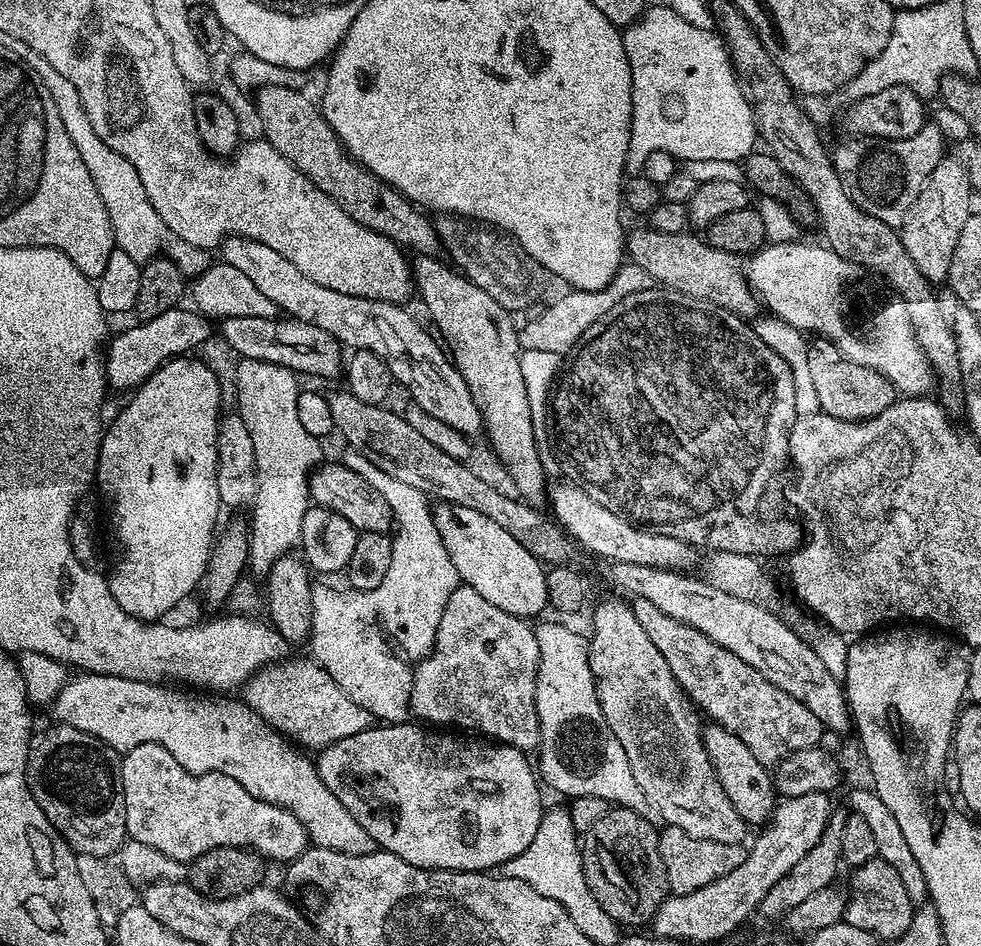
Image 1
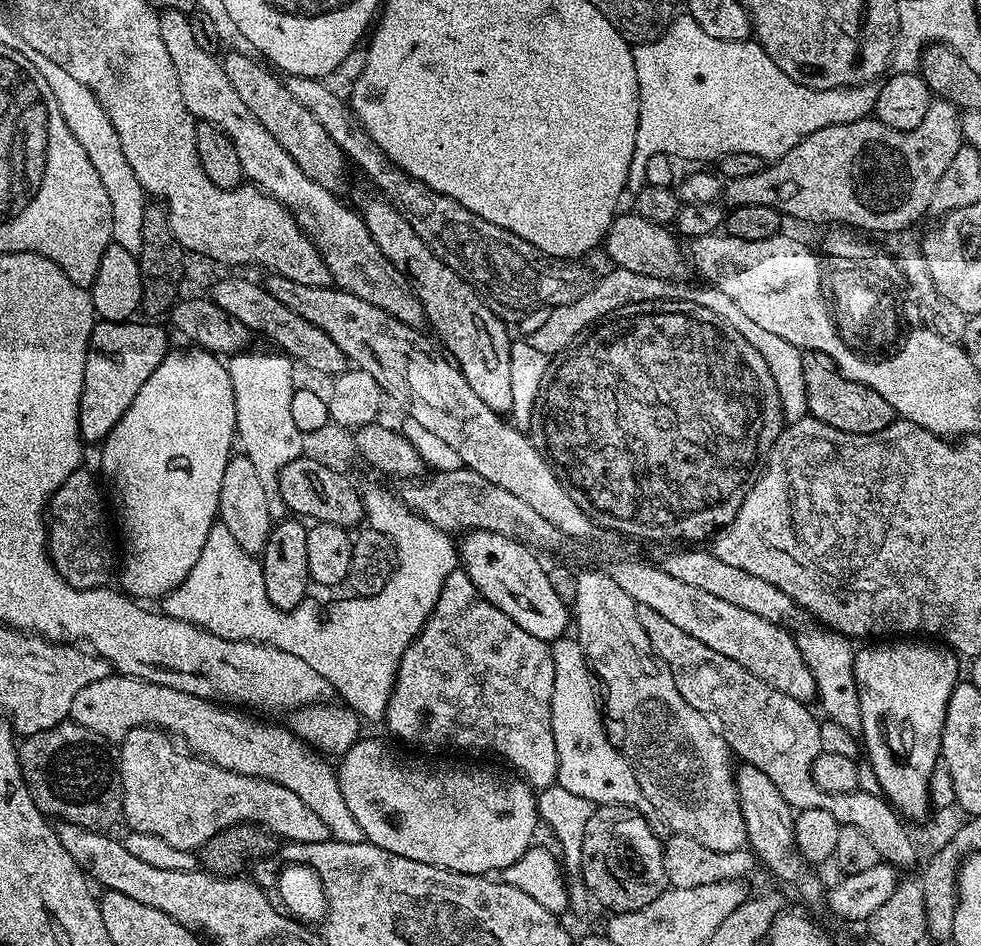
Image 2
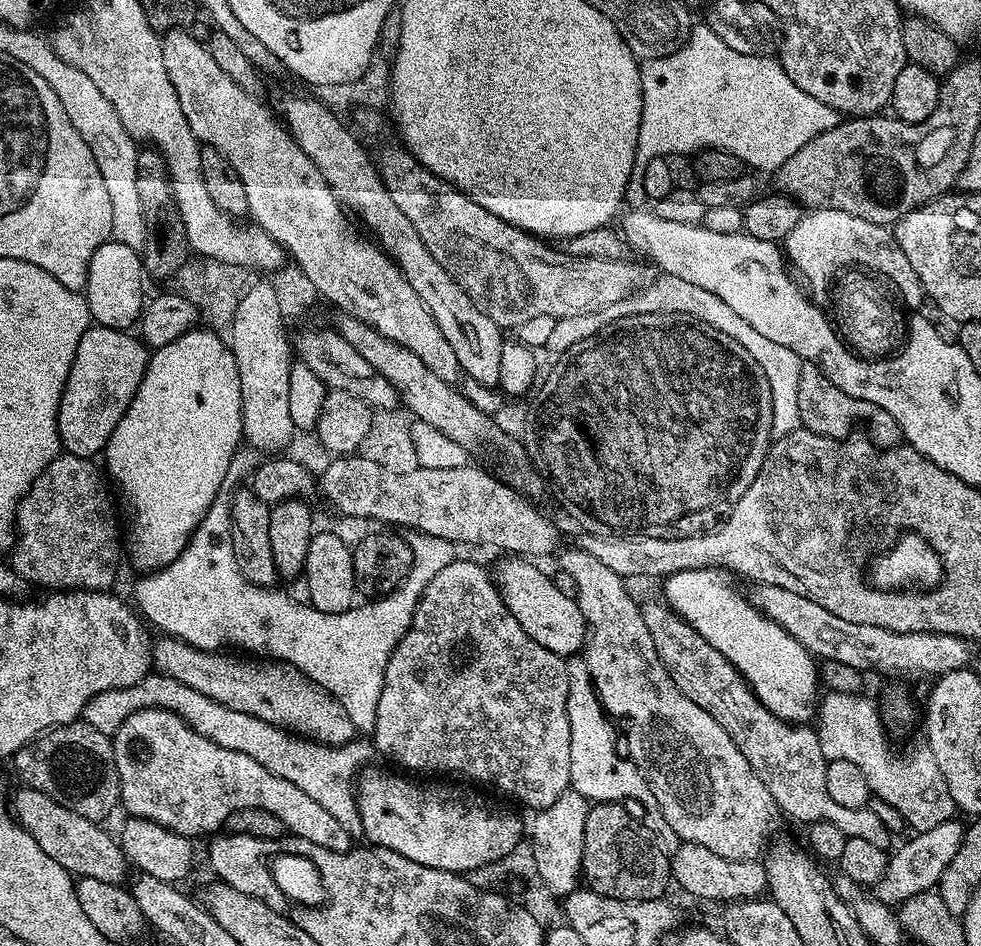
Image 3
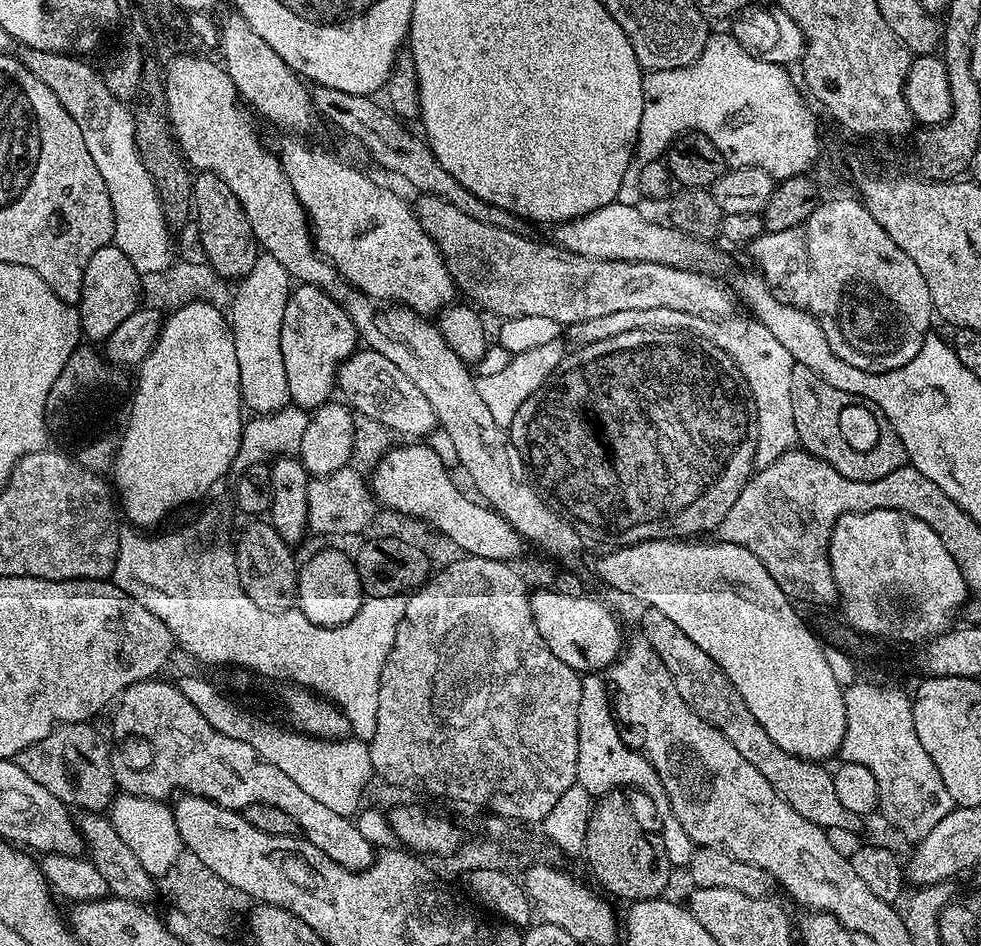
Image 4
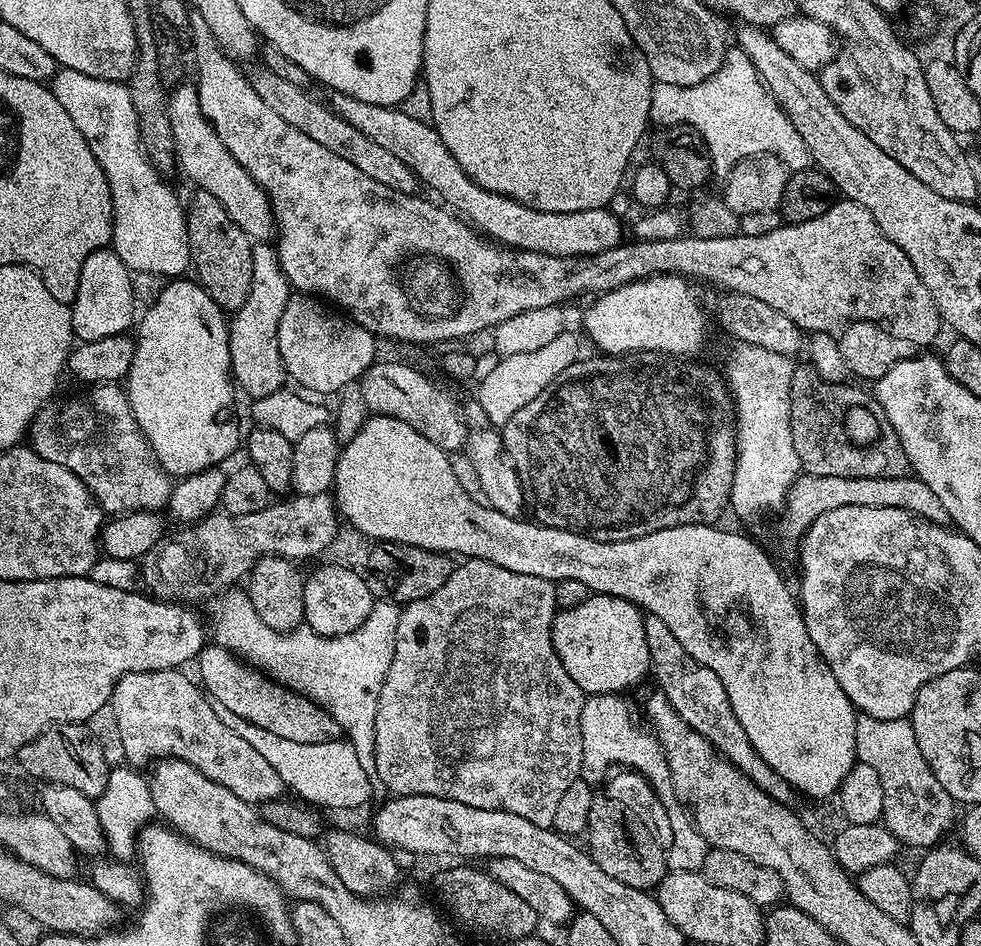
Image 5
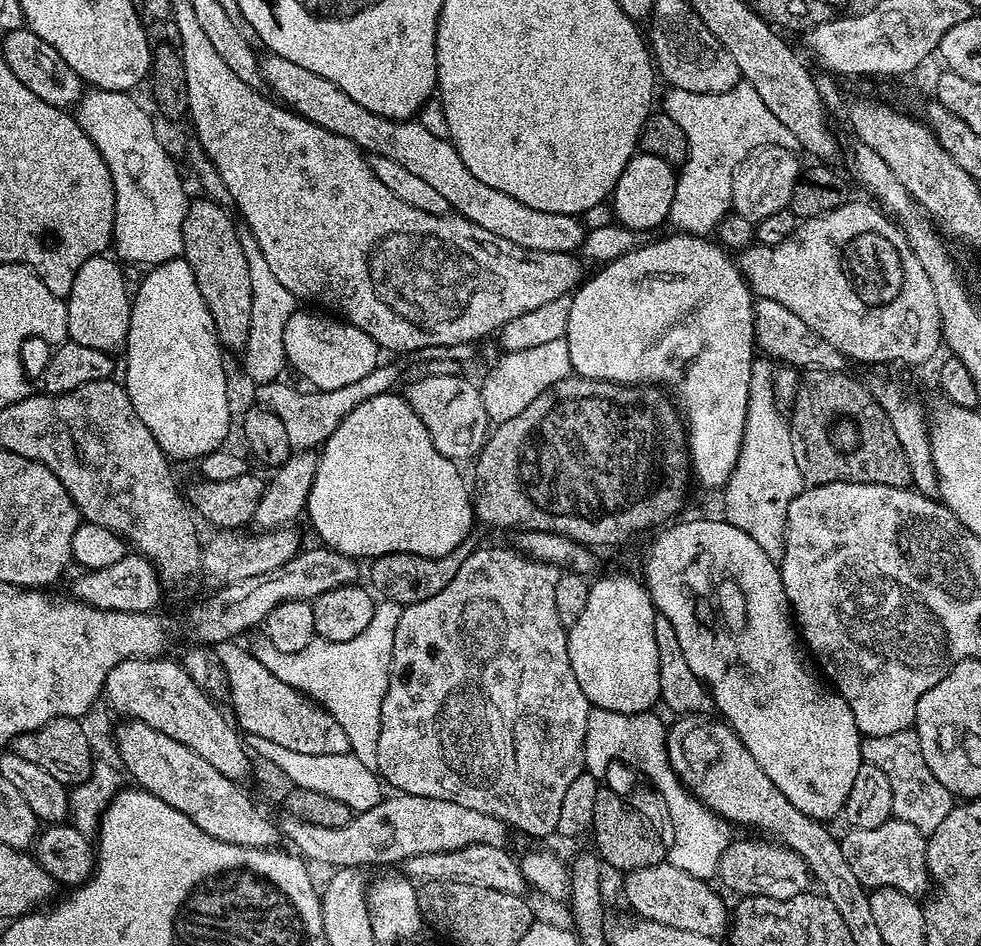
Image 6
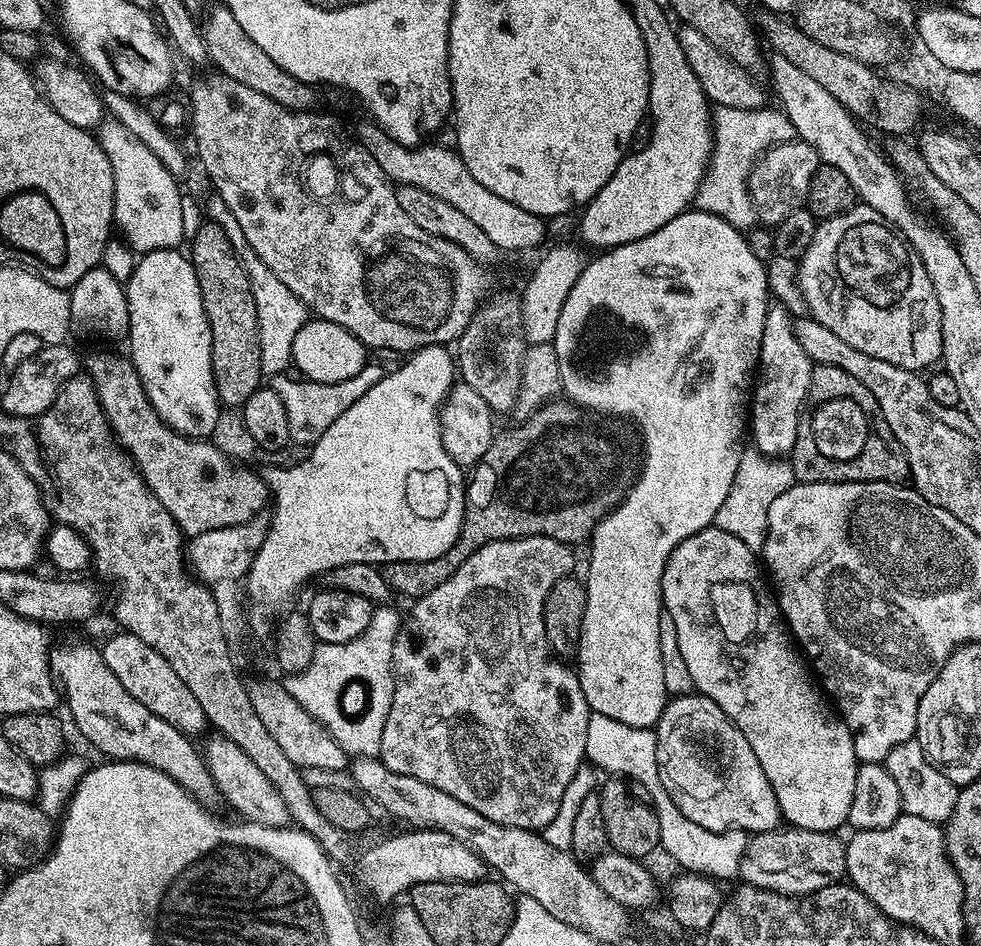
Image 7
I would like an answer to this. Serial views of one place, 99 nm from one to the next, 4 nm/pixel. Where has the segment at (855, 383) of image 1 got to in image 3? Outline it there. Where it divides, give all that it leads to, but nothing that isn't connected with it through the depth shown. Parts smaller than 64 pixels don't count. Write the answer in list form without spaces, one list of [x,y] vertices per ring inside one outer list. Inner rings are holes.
[[[802,363],[802,374],[798,374],[798,414],[800,423],[809,428],[814,434],[829,436],[843,441],[844,436],[855,424],[865,424],[868,427],[868,436],[877,445],[877,449],[894,448],[901,443],[900,427],[898,422],[882,406],[874,406],[874,402],[862,402],[862,398],[850,398],[850,394],[842,394],[826,374],[816,364]]]

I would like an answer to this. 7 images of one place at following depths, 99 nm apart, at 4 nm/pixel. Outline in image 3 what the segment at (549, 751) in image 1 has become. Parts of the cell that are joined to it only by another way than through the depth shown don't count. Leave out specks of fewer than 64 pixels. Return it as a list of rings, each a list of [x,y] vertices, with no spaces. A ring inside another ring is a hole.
[[[583,658],[567,661],[569,694],[567,695],[567,718],[569,720],[570,740],[570,785],[571,789],[582,794],[589,802],[629,802],[633,800],[648,811],[651,831],[661,845],[681,843],[678,834],[662,818],[658,802],[645,782],[644,776],[636,768],[636,763],[616,749],[616,732],[613,721],[600,704],[599,696],[592,685],[592,676],[588,672],[588,663]]]

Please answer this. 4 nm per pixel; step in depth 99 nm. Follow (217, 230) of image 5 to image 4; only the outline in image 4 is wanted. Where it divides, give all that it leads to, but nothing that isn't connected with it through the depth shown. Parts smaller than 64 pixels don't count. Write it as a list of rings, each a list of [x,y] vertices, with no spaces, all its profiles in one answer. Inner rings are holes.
[[[196,172],[192,178],[192,207],[194,209],[194,224],[200,227],[200,248],[204,251],[203,259],[213,269],[216,275],[225,281],[232,282],[247,277],[249,270],[254,266],[258,255],[258,245],[254,234],[250,230],[250,218],[246,218],[246,210],[242,210],[242,202],[234,198],[234,190],[218,178],[213,172]]]

